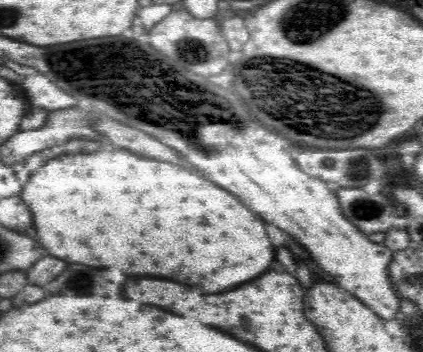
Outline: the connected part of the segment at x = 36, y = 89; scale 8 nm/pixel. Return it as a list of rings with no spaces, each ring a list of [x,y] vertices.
[[[28,75],[22,83],[24,99],[26,103],[42,109],[68,109],[76,105],[76,99],[56,87],[48,77],[44,75]]]

